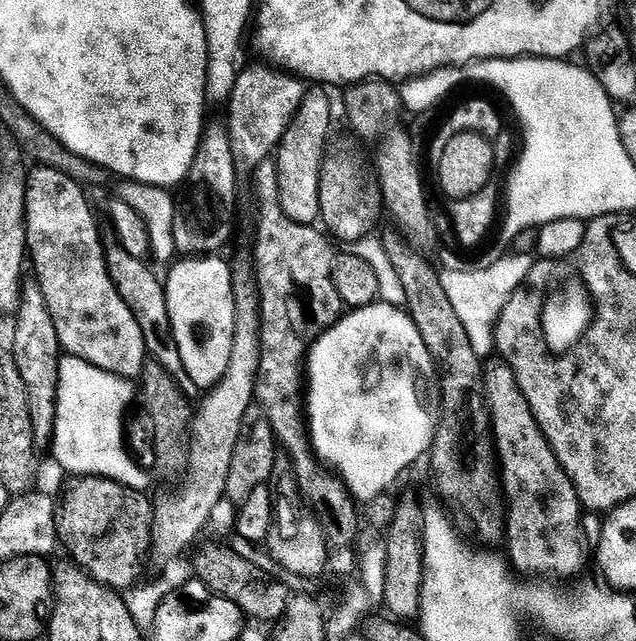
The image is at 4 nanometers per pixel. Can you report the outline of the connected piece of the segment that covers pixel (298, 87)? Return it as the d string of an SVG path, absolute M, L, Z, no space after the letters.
M246 70L240 74L226 105L228 111L226 137L235 167L241 173L260 165L268 154L273 155L280 145L307 95L307 85L301 79L298 80L276 76L266 70L250 72Z

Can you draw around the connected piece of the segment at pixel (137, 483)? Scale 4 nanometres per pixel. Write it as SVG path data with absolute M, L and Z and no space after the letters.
M65 355L59 361L56 373L56 416L52 422L51 459L64 468L65 473L77 476L94 476L101 481L110 480L113 485L119 485L124 490L133 488L140 492L147 486L150 476L132 461L130 453L124 449L124 411L132 400L132 384L123 380L123 375L107 372L79 356Z

